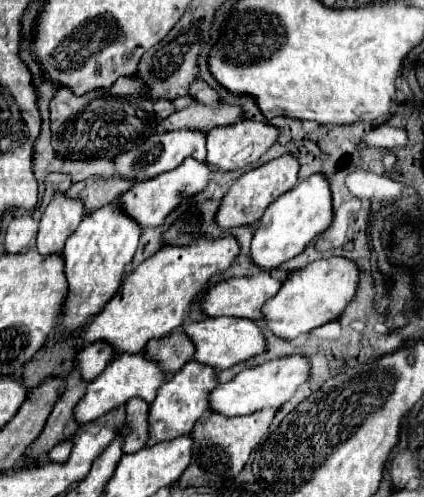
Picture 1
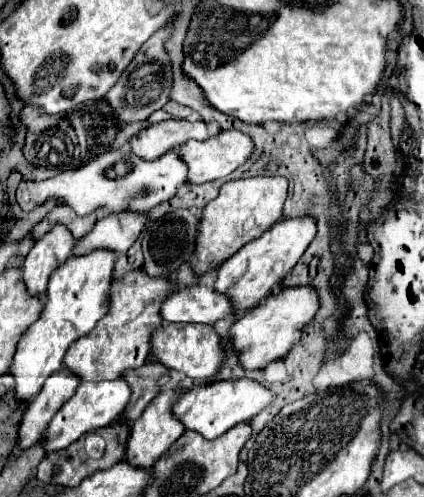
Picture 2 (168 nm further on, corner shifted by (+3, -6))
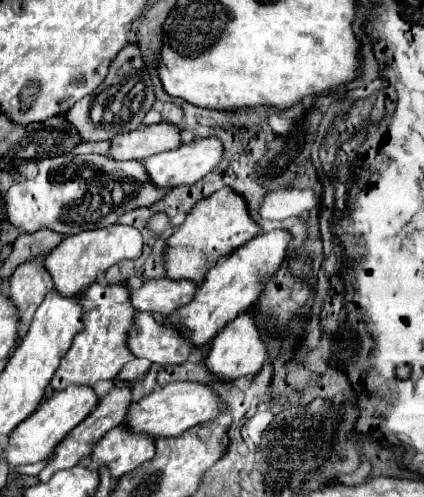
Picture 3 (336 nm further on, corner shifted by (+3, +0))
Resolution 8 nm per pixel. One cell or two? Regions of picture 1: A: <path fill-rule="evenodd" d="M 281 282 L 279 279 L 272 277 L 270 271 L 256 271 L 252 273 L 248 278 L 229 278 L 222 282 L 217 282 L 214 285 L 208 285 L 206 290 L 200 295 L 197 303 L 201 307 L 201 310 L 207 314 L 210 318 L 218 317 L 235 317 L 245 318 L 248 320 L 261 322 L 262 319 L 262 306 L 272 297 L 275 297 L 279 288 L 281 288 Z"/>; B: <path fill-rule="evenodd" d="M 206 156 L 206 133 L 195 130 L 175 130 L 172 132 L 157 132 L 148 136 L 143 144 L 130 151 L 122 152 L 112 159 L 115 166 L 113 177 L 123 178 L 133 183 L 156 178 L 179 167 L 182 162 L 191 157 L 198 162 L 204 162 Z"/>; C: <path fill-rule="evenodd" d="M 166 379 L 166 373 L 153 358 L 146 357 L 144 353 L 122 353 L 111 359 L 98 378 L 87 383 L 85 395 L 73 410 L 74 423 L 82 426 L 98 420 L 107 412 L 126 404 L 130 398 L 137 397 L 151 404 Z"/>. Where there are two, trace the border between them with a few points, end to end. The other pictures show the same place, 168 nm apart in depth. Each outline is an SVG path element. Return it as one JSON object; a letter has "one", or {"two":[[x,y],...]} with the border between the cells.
{"A":"one","B":"one","C":"one"}

